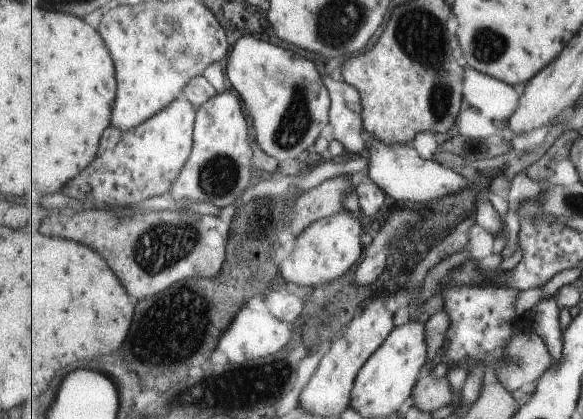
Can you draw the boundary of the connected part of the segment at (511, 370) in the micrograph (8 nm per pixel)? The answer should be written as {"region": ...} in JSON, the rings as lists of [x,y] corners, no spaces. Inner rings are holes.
{"region":[[[529,329],[509,341],[503,364],[501,369],[495,369],[501,384],[511,392],[526,390],[550,369],[552,356],[543,338]]]}

